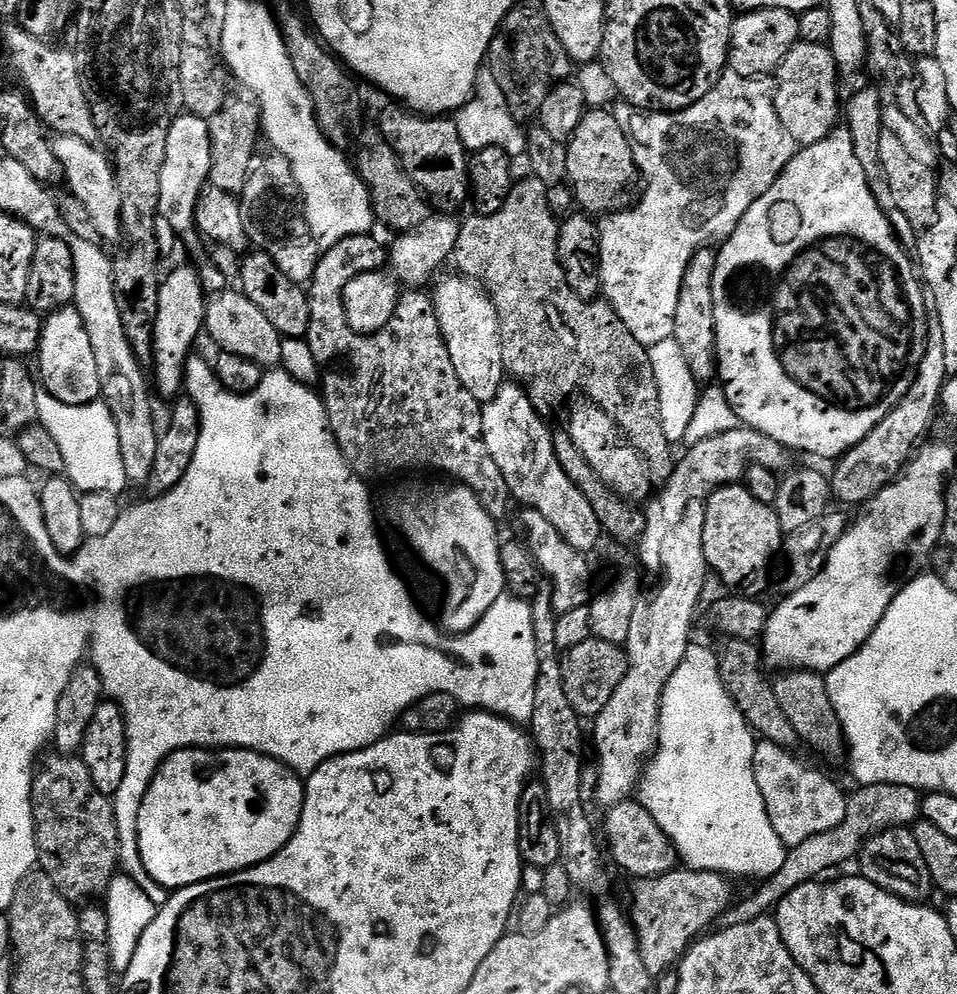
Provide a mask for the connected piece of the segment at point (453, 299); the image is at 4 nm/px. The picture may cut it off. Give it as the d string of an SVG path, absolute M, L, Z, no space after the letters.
M460 274L448 276L433 291L430 304L434 309L434 324L439 328L446 342L446 350L450 350L450 362L454 362L454 370L466 390L474 394L481 406L489 404L498 394L498 390L506 383L506 373L502 362L502 346L499 340L498 314L492 305L491 298L477 281L467 279Z

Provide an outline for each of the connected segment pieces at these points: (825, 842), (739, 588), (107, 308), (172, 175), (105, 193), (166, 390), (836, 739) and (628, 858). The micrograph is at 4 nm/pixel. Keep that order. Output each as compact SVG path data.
M897 783L865 784L857 787L857 791L848 796L846 816L842 822L832 830L816 834L812 838L799 843L789 849L786 861L778 874L765 879L754 894L728 908L719 919L723 928L746 925L762 916L769 915L783 897L799 885L811 883L832 868L852 861L859 855L863 843L872 835L887 828L907 828L921 819L921 793L910 786L901 786Z
M729 486L719 488L708 499L706 506L706 518L704 519L704 529L702 530L702 546L708 559L709 569L713 573L720 575L722 583L728 587L727 591L732 594L752 594L755 588L760 588L769 579L770 571L768 567L772 564L772 559L779 557L782 552L782 545L785 541L785 532L779 528L779 520L776 517L776 509L773 505L758 502L754 494L750 494L743 486Z
M73 239L70 245L74 264L74 306L78 314L82 314L86 334L90 334L90 346L94 346L102 401L112 411L117 424L126 478L133 485L144 486L153 469L161 433L152 421L152 400L148 397L150 386L144 382L141 361L136 359L126 332L122 330L122 316L118 314L118 302L114 294L112 260L103 252L103 247L97 244Z
M189 112L177 115L172 121L166 138L166 157L162 164L159 186L159 219L180 236L185 248L194 258L200 258L203 239L195 232L196 206L201 193L207 187L212 173L212 147L209 142L209 126L205 117Z
M57 135L51 141L52 150L64 171L64 180L68 184L67 191L86 206L86 214L90 214L90 222L98 230L101 241L120 240L122 229L120 227L120 211L122 198L118 190L115 167L107 155L99 147L82 142L73 136Z
M195 267L192 268L176 268L169 276L163 277L160 285L160 293L158 294L158 318L154 322L154 342L152 350L154 353L154 365L156 364L156 386L154 388L161 392L164 396L172 396L176 398L181 395L184 388L184 368L188 364L188 357L193 351L192 343L199 336L202 336L204 325L204 313L206 305L206 295L200 285L200 274Z
M788 670L774 680L772 689L774 698L778 698L778 706L782 706L782 714L790 718L790 726L794 726L796 739L801 745L809 744L824 760L844 760L846 745L844 731L838 722L838 714L828 697L828 681L821 673Z
M626 799L620 804L611 805L611 807L609 807L605 812L608 813L606 813L604 816L604 836L602 832L602 840L603 843L604 840L606 843L608 843L608 852L610 855L612 855L612 860L614 863L617 864L618 867L621 868L622 871L629 872L629 874L632 875L632 878L635 878L636 880L645 880L646 878L658 878L659 876L661 876L662 874L666 874L667 872L676 871L678 867L676 848L671 844L670 841L668 841L668 835L662 830L662 826L658 826L658 822L654 822L654 814L650 814L650 810L646 810L646 806L642 806L639 799Z

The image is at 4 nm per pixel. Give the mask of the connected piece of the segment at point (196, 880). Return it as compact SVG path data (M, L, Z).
M183 748L170 754L156 771L156 777L150 782L142 798L142 806L138 810L136 823L138 850L150 878L154 878L154 882L158 882L164 888L175 890L191 884L200 884L204 880L213 880L216 876L229 876L232 872L240 872L244 868L253 868L255 864L266 862L274 854L278 854L278 850L282 850L298 830L304 809L304 786L305 781L291 768L287 768L281 760L264 756L260 752L252 752L249 748L222 748L219 751L207 748Z

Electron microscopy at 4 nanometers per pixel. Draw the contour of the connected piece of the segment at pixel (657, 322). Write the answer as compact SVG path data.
M728 70L720 77L720 81L713 86L710 90L710 94L706 94L706 98L694 102L694 106L685 108L683 112L650 112L647 110L637 110L633 108L631 104L623 102L617 103L614 108L616 117L618 118L618 126L622 126L622 130L626 134L626 138L632 147L636 164L640 167L640 175L644 185L642 195L639 197L635 207L626 212L614 212L612 215L605 216L599 221L600 286L603 299L615 310L618 314L618 318L622 318L626 330L630 330L630 334L634 334L634 338L648 349L648 357L654 369L655 381L658 384L659 413L662 415L662 428L670 444L676 444L676 442L678 444L684 440L686 429L688 429L692 418L694 418L694 412L697 408L698 397L700 395L699 383L692 373L690 373L690 366L687 365L686 358L682 355L682 348L678 345L678 342L672 338L672 331L674 330L674 310L678 310L678 294L682 286L682 278L686 274L686 266L690 262L690 258L694 258L694 254L699 248L707 248L715 245L717 242L723 242L735 233L738 222L744 220L744 216L747 212L750 212L752 207L759 202L762 198L762 194L766 194L766 190L770 190L770 186L776 185L777 178L784 173L785 166L792 162L793 156L795 156L798 151L798 146L794 142L794 138L790 138L790 134L786 134L786 130L778 118L773 93L769 91L769 89L767 92L760 84L763 83L761 83L759 79L739 76L731 72L731 70Z

